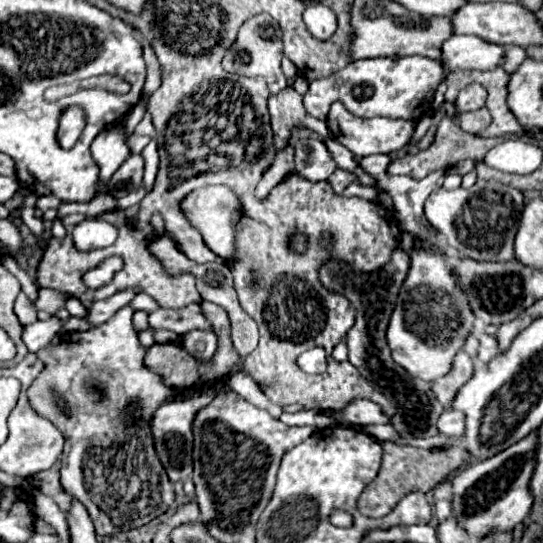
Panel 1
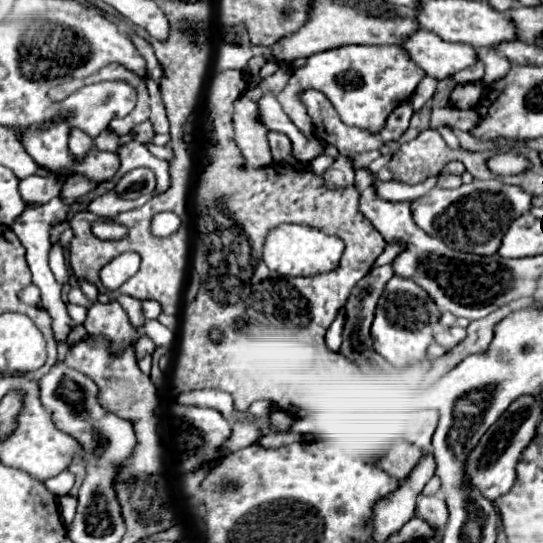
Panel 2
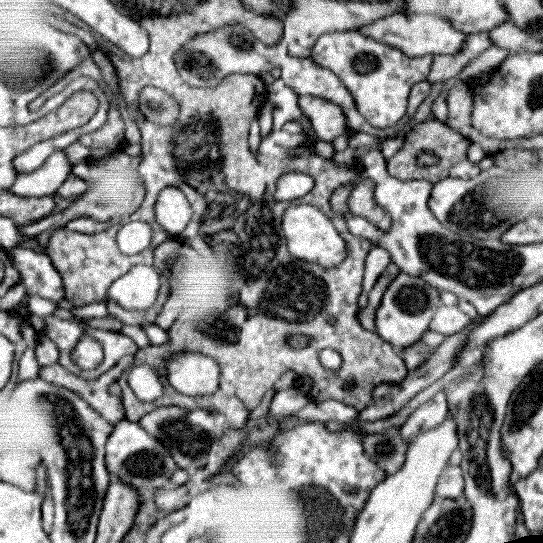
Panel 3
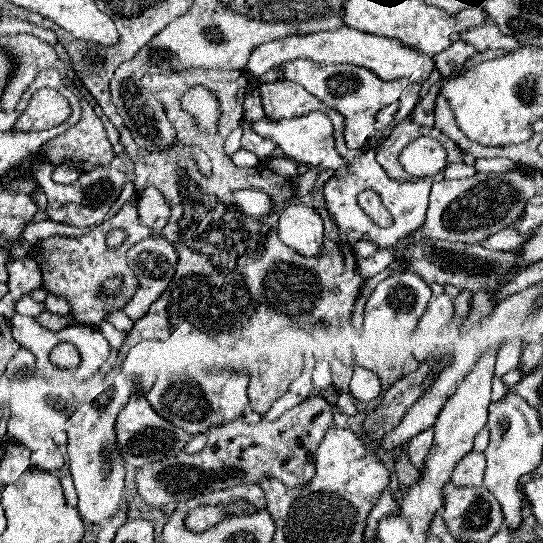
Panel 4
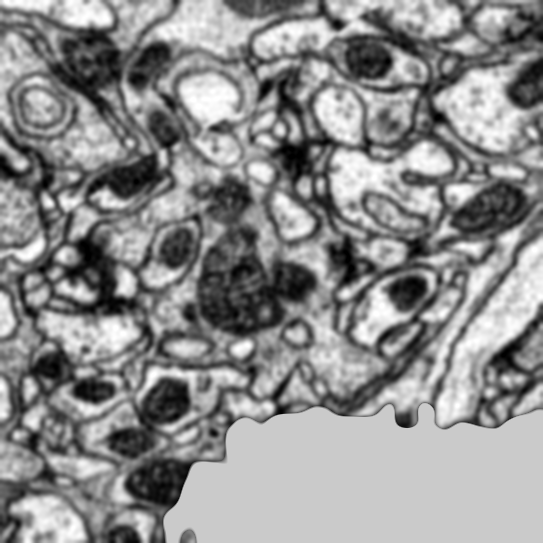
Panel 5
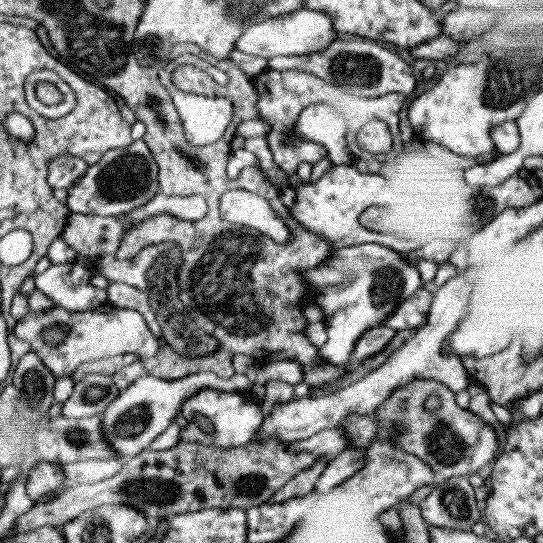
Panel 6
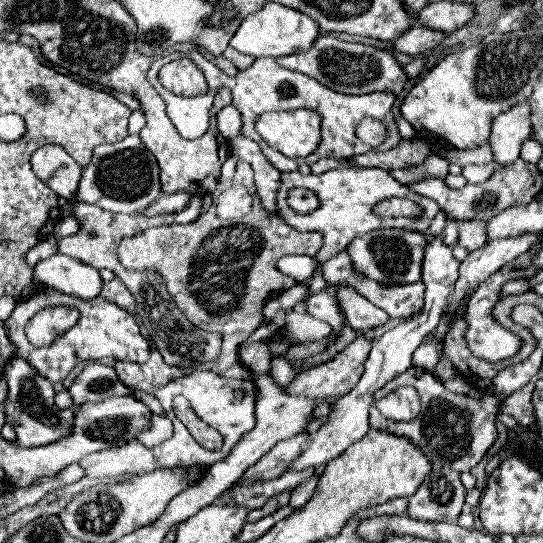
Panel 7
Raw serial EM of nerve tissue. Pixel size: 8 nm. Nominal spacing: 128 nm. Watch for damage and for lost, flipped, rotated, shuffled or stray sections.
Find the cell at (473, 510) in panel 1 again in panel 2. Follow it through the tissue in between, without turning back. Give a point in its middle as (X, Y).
(492, 465)

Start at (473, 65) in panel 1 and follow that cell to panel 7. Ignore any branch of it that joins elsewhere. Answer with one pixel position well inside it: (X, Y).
(277, 32)

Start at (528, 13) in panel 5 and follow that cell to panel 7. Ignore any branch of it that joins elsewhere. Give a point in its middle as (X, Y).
(444, 15)

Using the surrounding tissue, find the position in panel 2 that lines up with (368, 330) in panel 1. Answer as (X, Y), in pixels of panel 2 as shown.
(357, 324)

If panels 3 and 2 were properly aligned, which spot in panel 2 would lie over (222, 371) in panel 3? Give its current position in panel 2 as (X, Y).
(204, 360)

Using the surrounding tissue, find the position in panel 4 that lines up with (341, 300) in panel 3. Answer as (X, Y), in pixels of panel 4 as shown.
(340, 301)

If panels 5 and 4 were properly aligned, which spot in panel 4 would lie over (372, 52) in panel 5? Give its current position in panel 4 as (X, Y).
(346, 74)

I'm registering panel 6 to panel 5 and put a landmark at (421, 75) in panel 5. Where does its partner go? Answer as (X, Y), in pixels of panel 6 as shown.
(415, 81)

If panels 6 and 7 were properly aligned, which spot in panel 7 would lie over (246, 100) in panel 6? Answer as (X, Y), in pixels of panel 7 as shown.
(248, 94)

